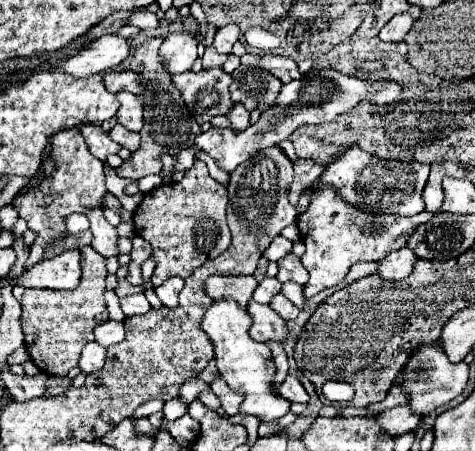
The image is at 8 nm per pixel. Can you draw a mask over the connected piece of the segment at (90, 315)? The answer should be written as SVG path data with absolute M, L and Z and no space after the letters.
M85 246L81 248L81 282L75 290L25 290L21 302L25 348L41 372L49 376L65 376L73 366L77 366L83 346L93 340L93 328L109 320L103 298L107 274L105 258L99 256L91 246Z

